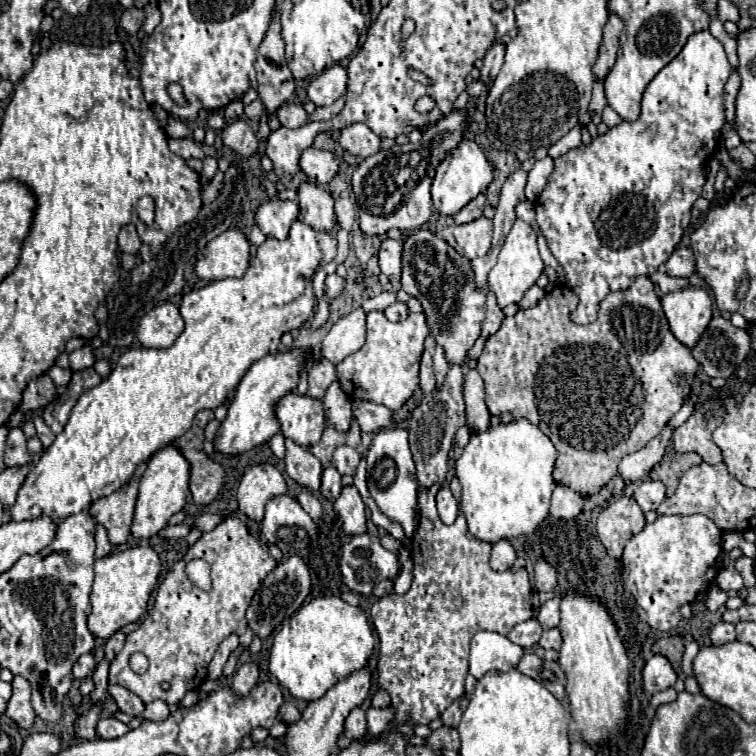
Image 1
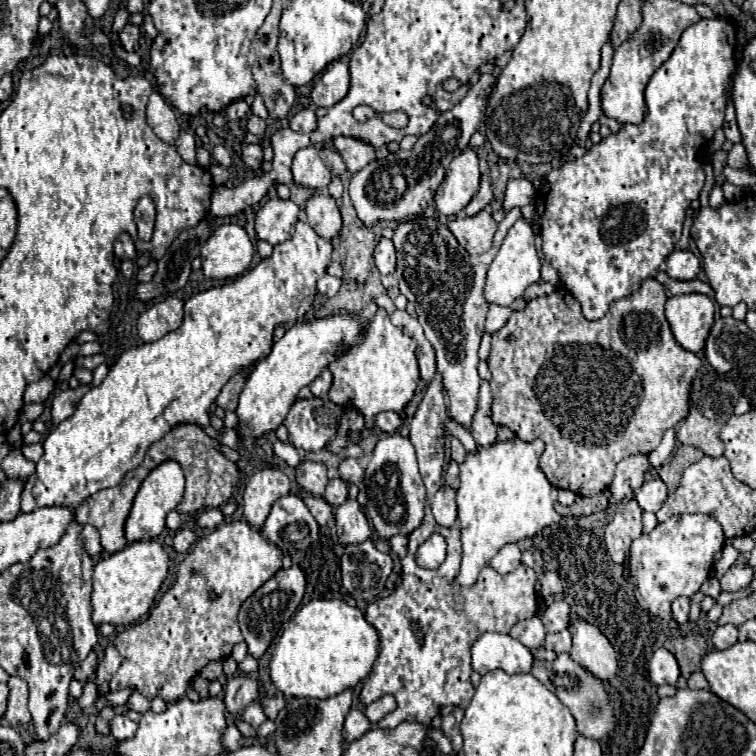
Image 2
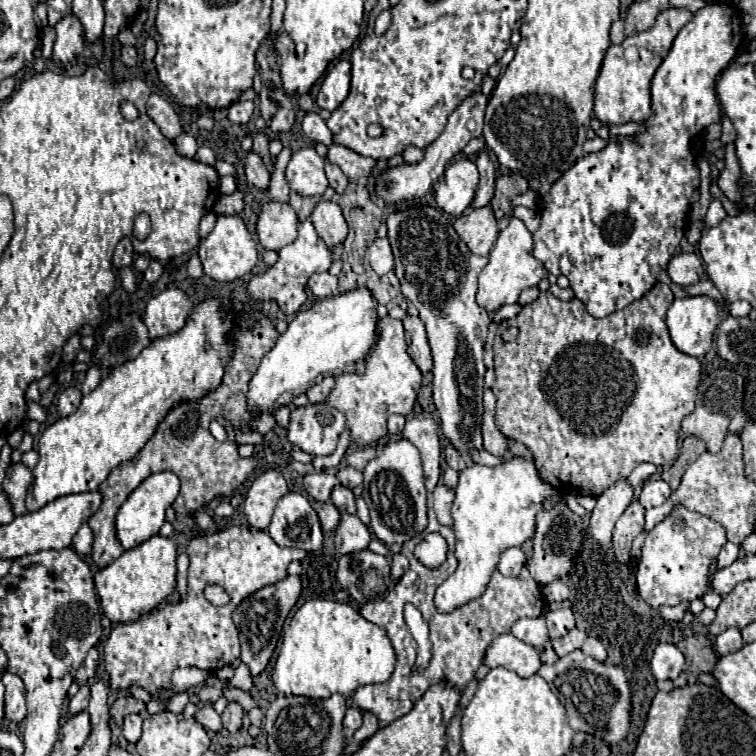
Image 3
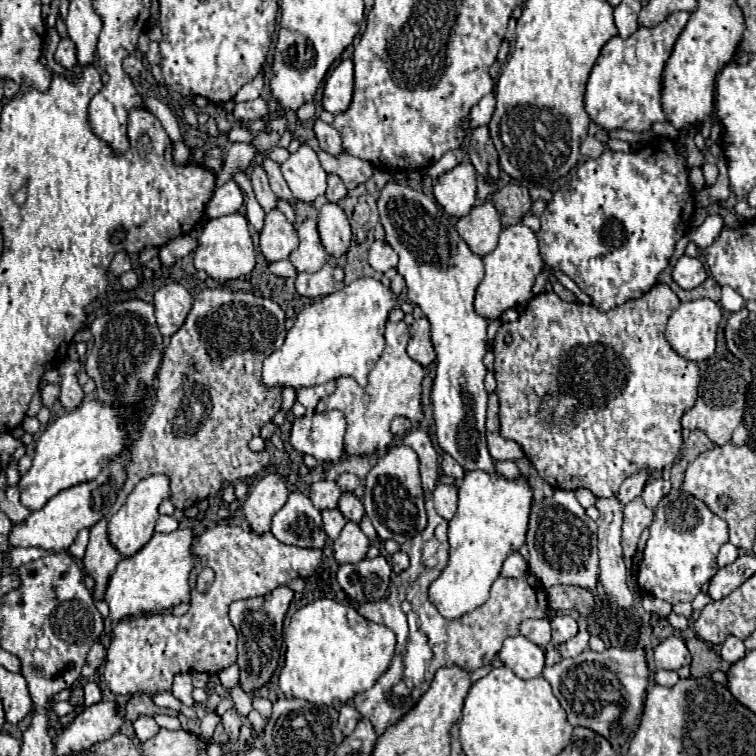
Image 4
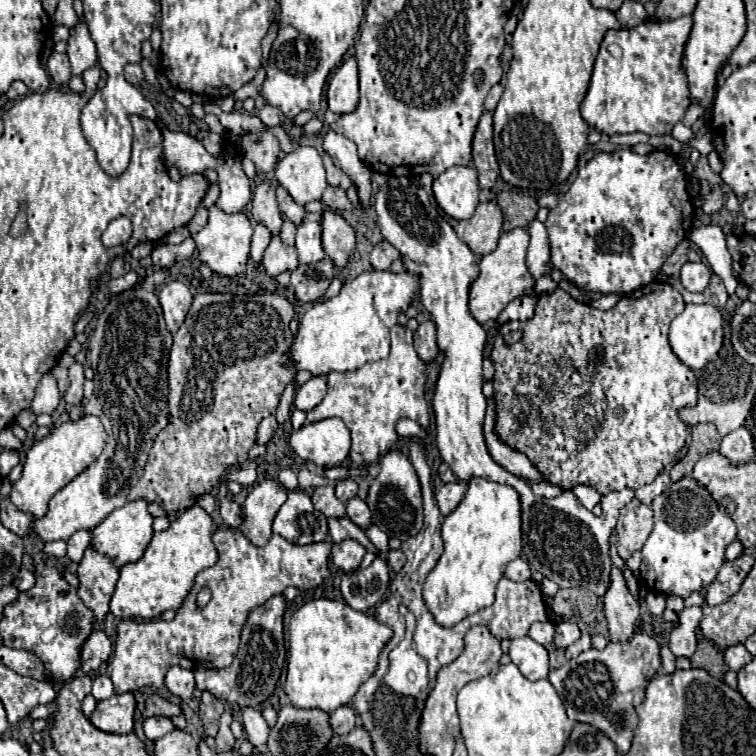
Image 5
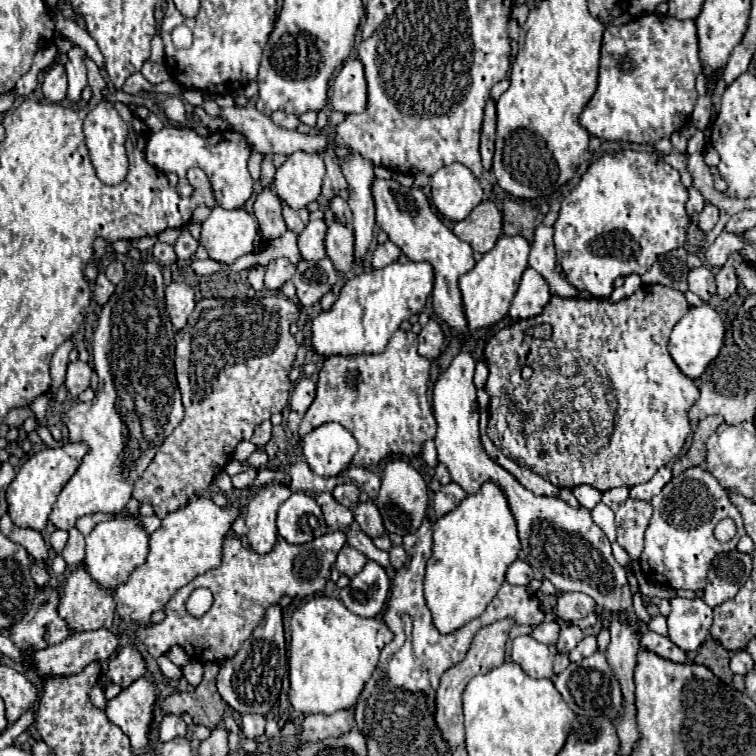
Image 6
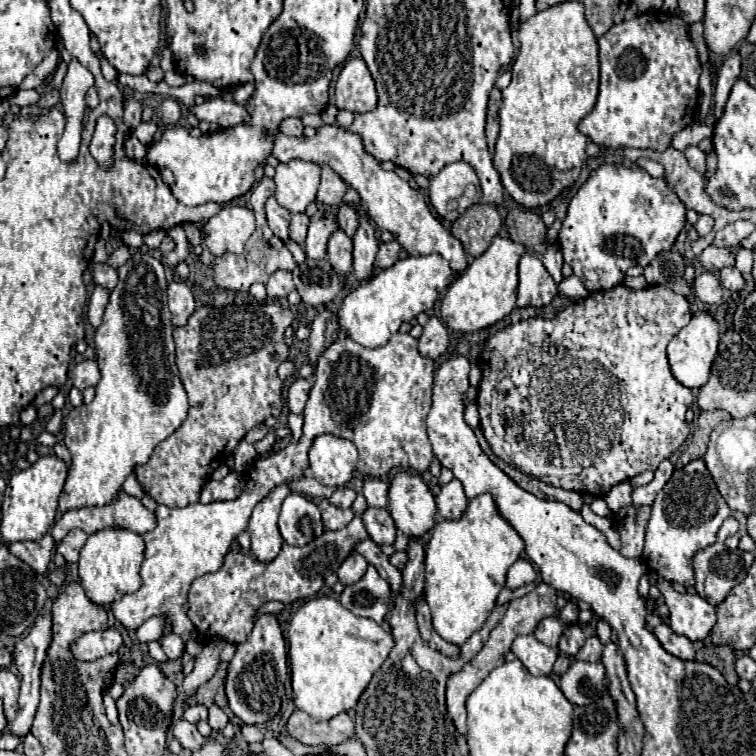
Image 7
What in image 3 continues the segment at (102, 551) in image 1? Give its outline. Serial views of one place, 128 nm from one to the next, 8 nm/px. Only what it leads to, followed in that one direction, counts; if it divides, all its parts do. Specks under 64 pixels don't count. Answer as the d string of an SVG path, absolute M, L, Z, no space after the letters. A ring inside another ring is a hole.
M82 524L80 530L76 532L74 540L72 540L72 546L74 546L74 550L76 550L80 556L88 556L88 554L92 552L92 540L94 540L94 536L92 536L90 526L88 526L88 524Z

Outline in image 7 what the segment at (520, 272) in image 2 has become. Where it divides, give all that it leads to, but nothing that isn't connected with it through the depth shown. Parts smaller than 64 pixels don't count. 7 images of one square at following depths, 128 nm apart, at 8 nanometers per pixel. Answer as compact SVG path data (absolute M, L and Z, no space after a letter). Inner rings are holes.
M496 236L492 246L482 256L474 258L474 262L458 276L458 280L448 286L440 306L440 318L446 322L446 326L456 332L476 332L508 316L516 306L518 260L522 252L526 252L522 244Z

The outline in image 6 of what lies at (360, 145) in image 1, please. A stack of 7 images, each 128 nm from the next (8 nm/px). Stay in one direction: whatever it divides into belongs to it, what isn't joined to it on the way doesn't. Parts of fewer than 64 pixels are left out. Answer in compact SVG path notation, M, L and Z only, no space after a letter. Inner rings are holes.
M326 150L320 154L324 164L326 164L326 176L324 176L324 182L322 182L322 196L326 200L330 200L332 196L336 196L340 190L344 190L348 184L342 176L342 170L338 166L338 160L334 158L334 152Z

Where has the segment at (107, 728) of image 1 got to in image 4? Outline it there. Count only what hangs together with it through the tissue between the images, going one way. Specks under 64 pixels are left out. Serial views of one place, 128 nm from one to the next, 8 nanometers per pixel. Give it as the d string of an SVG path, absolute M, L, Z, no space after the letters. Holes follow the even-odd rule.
M140 716L134 722L134 730L136 730L136 736L140 738L140 742L146 742L148 738L152 738L160 730L160 726L154 722L152 716Z

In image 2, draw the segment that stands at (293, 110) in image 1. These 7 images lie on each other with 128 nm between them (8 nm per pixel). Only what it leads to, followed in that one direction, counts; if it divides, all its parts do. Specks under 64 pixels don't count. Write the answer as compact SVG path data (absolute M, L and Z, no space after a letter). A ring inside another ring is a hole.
M308 108L296 112L292 118L290 118L290 128L296 130L296 132L314 132L318 128L318 120L316 120L316 114Z

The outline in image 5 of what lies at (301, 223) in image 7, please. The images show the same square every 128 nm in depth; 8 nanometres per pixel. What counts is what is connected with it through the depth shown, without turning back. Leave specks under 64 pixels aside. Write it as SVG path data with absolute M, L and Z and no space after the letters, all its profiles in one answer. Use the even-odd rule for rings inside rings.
M282 186L276 188L276 198L278 198L278 204L280 204L282 214L284 214L290 222L294 222L296 226L300 226L300 222L302 222L302 218L304 218L304 214L306 214L304 206L296 204L296 202L290 198L290 194L288 194Z

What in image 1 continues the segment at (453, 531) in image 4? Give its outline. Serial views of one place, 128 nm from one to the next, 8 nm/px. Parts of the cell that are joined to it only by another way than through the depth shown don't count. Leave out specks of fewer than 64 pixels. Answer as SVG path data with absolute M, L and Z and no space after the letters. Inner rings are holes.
M520 418L510 424L500 424L496 428L488 428L486 432L472 434L462 456L456 460L456 476L462 484L460 512L466 516L468 532L474 538L488 544L516 538L522 534L532 534L548 516L550 496L556 488L556 482L552 478L556 456L558 452L550 438L544 432L540 432L534 424L530 424L526 418Z

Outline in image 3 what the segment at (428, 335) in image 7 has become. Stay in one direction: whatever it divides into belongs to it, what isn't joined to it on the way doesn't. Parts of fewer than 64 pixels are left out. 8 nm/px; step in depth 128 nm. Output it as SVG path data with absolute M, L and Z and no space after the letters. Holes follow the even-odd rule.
M409 315L402 322L408 344L408 353L422 374L430 372L433 368L433 361L423 322L419 317Z

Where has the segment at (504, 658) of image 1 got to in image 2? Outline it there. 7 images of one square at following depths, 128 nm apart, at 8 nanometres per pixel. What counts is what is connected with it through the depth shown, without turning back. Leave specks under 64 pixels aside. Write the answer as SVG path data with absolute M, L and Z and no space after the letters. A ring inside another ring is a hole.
M486 632L472 646L472 668L480 674L496 668L502 668L508 674L530 672L532 664L532 652L508 634Z

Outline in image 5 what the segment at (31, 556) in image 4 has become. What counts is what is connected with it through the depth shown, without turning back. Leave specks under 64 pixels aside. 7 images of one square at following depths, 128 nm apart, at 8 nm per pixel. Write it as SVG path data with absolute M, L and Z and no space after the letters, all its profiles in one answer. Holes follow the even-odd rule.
M56 540L56 542L48 542L48 544L44 546L44 552L56 558L62 558L66 556L67 547L65 541Z

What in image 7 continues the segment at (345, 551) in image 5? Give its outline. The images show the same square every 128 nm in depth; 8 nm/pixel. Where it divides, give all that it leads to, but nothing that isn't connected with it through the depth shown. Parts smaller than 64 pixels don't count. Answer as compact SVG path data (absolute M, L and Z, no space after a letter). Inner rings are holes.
M352 552L344 562L342 566L338 568L338 580L344 584L344 586L350 586L350 584L356 584L364 572L368 568L368 562L364 560L364 556L360 556L358 552Z

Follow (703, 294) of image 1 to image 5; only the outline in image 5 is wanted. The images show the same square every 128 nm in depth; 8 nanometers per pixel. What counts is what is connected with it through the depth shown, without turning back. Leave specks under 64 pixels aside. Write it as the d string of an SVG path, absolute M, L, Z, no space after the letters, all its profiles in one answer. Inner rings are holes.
M686 304L686 310L682 314L678 314L672 320L672 324L670 324L670 346L672 346L672 352L690 370L700 370L708 362L712 362L718 356L720 348L722 348L722 338L724 338L722 316L720 316L718 308L714 308L710 304Z

